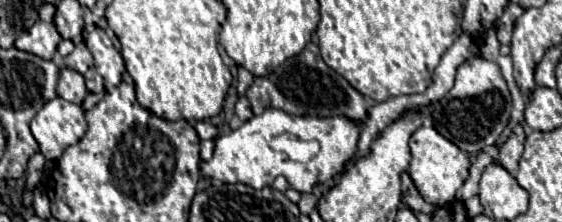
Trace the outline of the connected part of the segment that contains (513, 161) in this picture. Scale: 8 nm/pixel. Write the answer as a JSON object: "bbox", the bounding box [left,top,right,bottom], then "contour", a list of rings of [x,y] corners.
{"bbox":[499,126,523,174],"contour":[[[517,126],[517,130],[509,134],[507,142],[499,150],[499,164],[511,174],[515,174],[521,156],[523,156],[523,136],[521,136],[521,126]]]}

